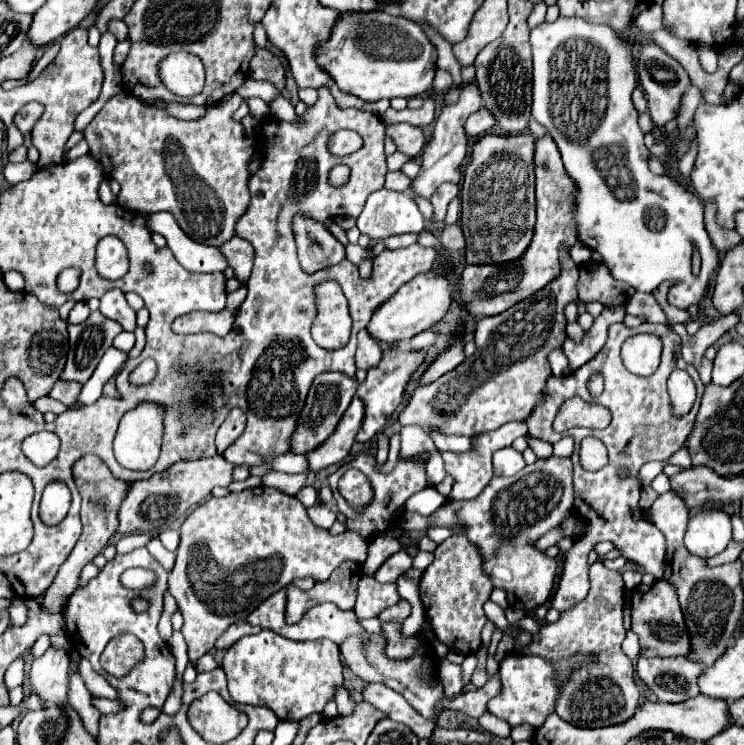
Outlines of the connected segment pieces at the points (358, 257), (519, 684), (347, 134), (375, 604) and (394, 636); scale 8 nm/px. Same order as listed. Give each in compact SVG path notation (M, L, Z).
M377 241L377 245L373 249L365 249L365 247L349 243L345 249L347 249L347 259L353 261L355 265L361 265L361 261L375 261L375 257L385 251L385 245L381 241Z
M509 653L499 663L499 679L501 679L501 693L493 697L487 705L487 709L497 715L499 719L507 721L511 727L529 723L531 727L541 727L549 713L555 713L555 703L563 693L563 685L571 679L571 675L589 665L593 661L593 655L575 654L574 656L559 661L547 661L541 657L531 657L523 653Z
M337 131L335 137L329 139L329 151L337 155L353 153L359 147L361 147L361 139L359 135L355 135L355 131Z
M361 577L359 589L357 589L357 617L359 619L371 619L377 617L383 609L399 602L399 593L395 583L379 583L375 579Z
M382 623L383 635L386 638L385 655L391 659L411 659L421 645L421 635L411 639L401 639L401 624Z

